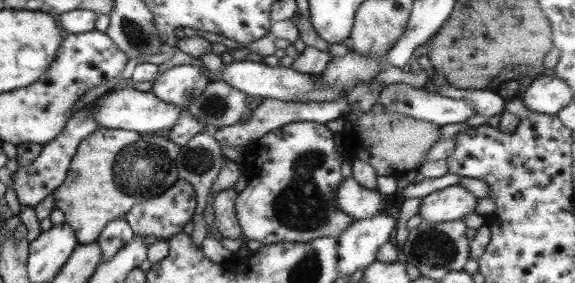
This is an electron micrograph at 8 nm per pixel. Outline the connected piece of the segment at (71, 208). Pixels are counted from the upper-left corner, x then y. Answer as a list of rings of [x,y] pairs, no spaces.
[[[98,128],[80,140],[64,182],[51,195],[55,208],[64,214],[64,223],[76,235],[77,244],[90,244],[106,224],[123,219],[131,206],[159,195],[176,179],[184,180],[195,193],[190,238],[199,247],[207,234],[202,216],[206,196],[225,160],[209,132],[196,134],[187,144],[176,147],[168,138],[154,134]]]

